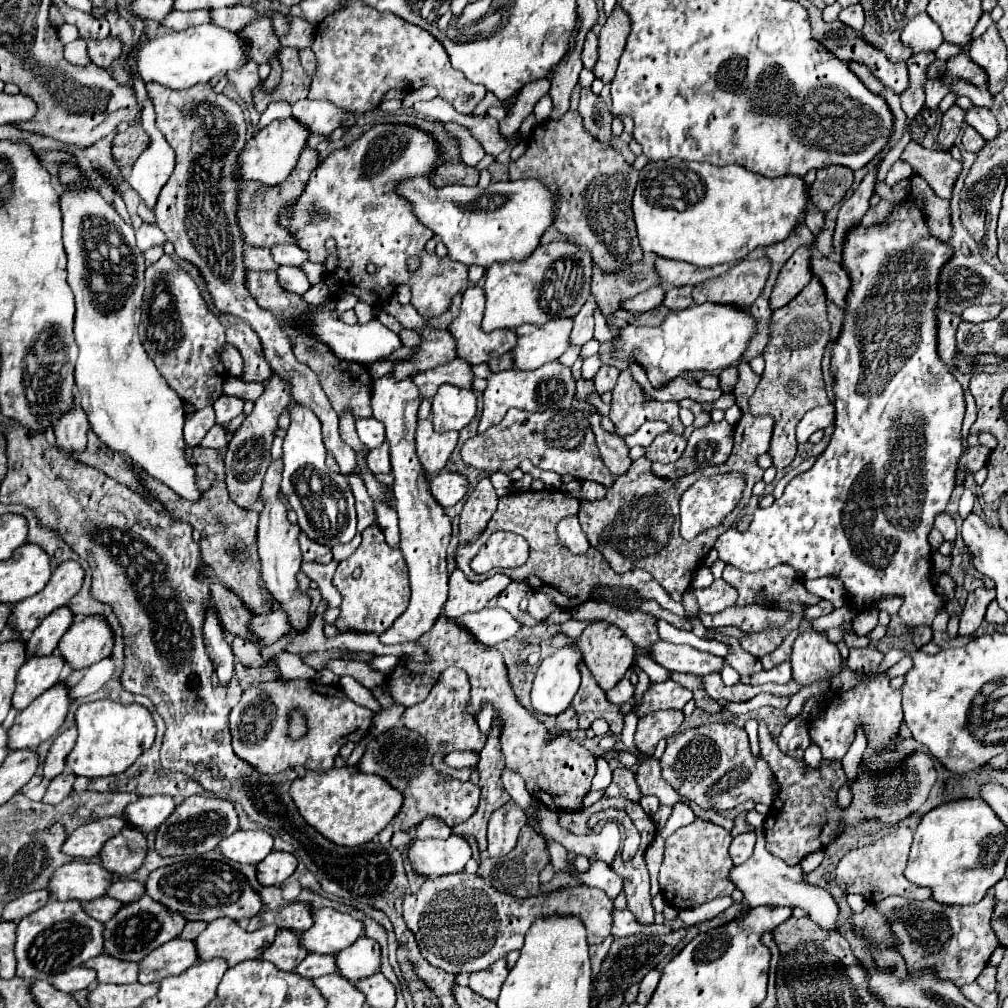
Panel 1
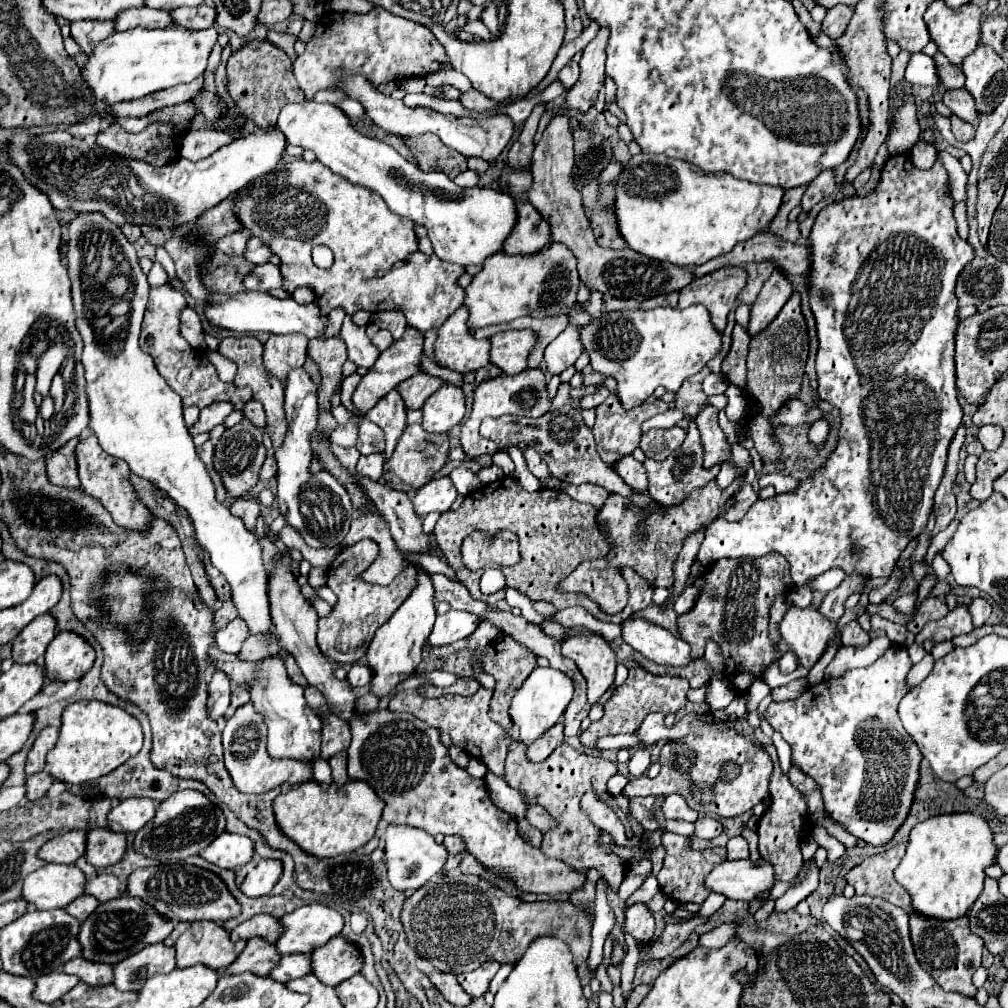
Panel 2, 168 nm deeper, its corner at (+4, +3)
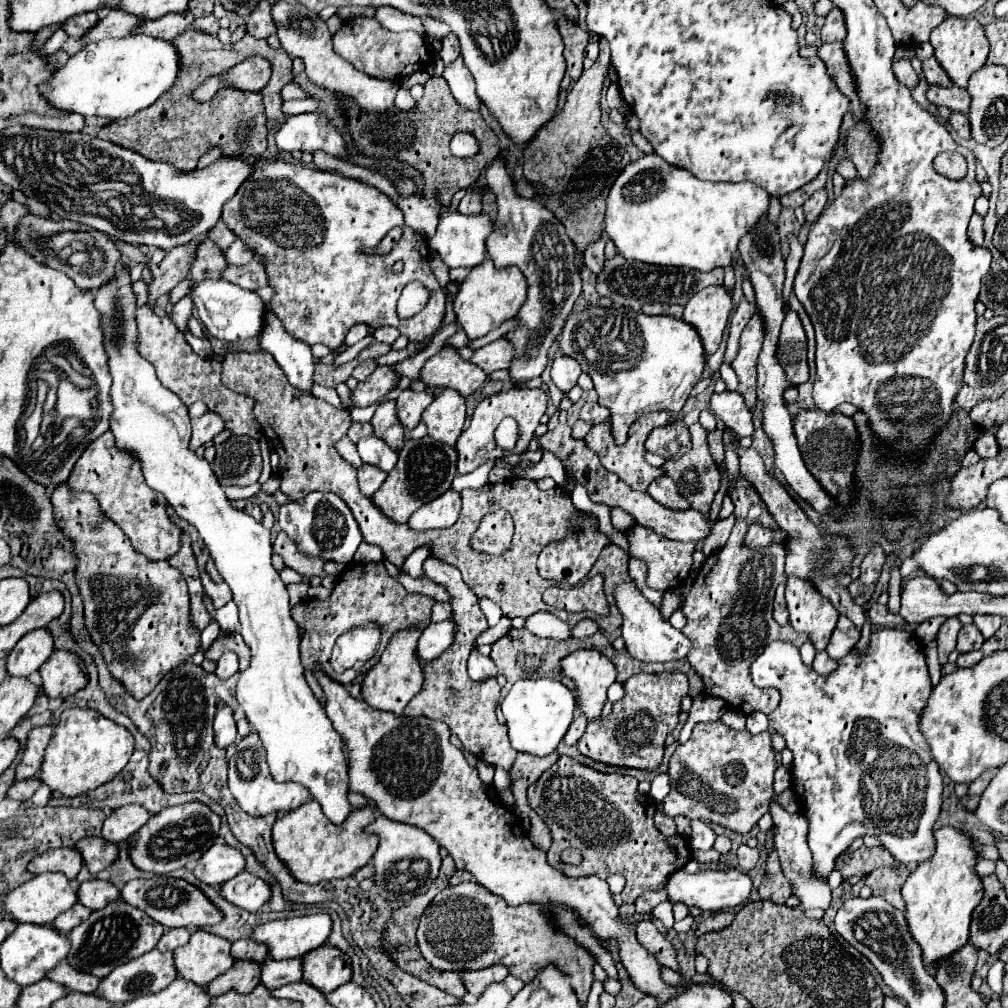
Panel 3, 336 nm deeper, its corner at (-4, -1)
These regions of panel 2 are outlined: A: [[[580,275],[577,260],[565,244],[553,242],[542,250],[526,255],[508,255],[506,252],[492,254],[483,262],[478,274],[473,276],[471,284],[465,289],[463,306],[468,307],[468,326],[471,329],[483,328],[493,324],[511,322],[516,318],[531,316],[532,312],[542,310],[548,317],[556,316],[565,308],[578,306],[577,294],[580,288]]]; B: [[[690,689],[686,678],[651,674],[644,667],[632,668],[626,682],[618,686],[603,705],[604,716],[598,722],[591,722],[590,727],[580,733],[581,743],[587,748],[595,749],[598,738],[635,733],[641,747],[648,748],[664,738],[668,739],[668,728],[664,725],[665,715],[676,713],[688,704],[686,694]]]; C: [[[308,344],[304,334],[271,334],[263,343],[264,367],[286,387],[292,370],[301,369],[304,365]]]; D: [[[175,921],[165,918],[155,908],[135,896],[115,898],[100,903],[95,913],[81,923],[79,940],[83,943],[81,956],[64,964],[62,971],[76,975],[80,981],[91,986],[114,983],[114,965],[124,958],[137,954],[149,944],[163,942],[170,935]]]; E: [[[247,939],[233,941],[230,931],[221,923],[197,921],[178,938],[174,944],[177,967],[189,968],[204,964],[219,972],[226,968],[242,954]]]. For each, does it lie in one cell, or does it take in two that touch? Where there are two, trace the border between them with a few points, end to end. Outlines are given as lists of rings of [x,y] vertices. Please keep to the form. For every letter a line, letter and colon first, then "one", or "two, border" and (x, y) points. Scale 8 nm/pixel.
A: one
B: two, border (665, 714), (659, 711), (652, 711), (634, 732)
C: one
D: two, border (81, 955), (93, 961), (111, 963), (113, 965)
E: one

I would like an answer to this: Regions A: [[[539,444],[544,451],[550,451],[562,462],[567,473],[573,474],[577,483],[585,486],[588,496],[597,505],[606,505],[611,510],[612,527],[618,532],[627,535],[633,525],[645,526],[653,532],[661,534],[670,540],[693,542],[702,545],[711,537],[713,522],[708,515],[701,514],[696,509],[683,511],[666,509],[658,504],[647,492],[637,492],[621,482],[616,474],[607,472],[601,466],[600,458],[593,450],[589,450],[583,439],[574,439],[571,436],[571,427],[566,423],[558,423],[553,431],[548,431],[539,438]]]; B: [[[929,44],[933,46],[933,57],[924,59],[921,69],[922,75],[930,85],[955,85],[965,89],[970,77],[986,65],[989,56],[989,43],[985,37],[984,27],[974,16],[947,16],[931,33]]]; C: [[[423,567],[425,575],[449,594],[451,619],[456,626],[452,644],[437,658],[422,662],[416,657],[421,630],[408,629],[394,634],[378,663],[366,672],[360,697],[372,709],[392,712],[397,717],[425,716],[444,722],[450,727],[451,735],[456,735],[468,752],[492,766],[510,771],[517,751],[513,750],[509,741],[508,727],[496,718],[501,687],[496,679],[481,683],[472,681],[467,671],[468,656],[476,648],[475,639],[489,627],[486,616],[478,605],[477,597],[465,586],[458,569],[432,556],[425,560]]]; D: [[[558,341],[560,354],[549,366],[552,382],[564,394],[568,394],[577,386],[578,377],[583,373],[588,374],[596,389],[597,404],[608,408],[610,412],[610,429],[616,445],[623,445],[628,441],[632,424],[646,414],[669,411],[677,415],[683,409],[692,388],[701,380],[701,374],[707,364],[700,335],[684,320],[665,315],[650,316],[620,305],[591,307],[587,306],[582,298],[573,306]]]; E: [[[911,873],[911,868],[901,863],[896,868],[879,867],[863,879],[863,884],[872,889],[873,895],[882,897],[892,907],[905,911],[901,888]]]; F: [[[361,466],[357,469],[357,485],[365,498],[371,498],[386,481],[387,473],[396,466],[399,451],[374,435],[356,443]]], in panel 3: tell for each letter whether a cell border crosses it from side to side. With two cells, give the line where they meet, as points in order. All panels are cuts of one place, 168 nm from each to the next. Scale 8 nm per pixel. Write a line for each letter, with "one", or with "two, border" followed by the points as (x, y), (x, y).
A: two, border (611, 510), (614, 507), (623, 509), (637, 524)
B: two, border (932, 57), (943, 70), (953, 84)
C: two, border (423, 662), (422, 685), (403, 708), (403, 714)
D: two, border (560, 354), (571, 357), (581, 367), (583, 372)
E: one
F: two, border (361, 463), (377, 465), (386, 473)

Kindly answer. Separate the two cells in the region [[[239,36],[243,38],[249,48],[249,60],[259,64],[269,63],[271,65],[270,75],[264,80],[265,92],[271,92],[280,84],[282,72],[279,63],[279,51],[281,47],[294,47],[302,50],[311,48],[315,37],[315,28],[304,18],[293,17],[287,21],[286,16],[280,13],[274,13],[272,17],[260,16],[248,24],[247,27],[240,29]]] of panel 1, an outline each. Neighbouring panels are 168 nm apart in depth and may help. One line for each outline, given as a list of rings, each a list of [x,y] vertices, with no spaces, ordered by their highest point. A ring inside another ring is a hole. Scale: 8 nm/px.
[[[277,12],[270,17],[270,20],[281,47],[294,47],[298,50],[311,48],[315,37],[315,28],[304,18],[292,16],[289,22],[286,16]]]
[[[268,16],[257,17],[240,29],[239,36],[249,48],[249,60],[259,64],[271,65],[270,75],[264,80],[265,92],[271,92],[280,84],[282,72],[279,63],[280,40],[275,33],[272,21]]]

